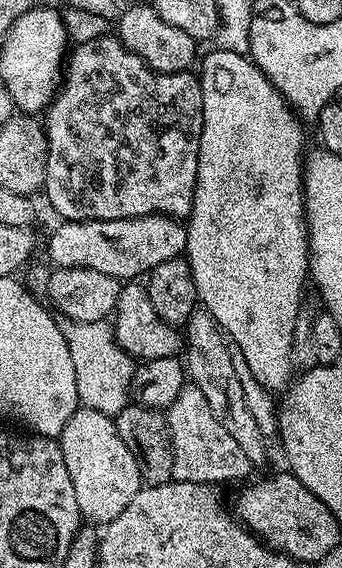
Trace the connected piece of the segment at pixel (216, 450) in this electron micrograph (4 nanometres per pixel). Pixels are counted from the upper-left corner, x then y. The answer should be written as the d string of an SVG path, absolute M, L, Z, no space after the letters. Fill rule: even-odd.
M185 385L182 393L174 397L174 401L166 409L168 432L172 442L174 457L173 480L177 483L211 483L225 485L235 479L247 480L248 474L254 471L252 462L242 453L242 445L218 425L218 417L210 413L210 405L206 405L206 397L202 397L202 389L194 385Z

